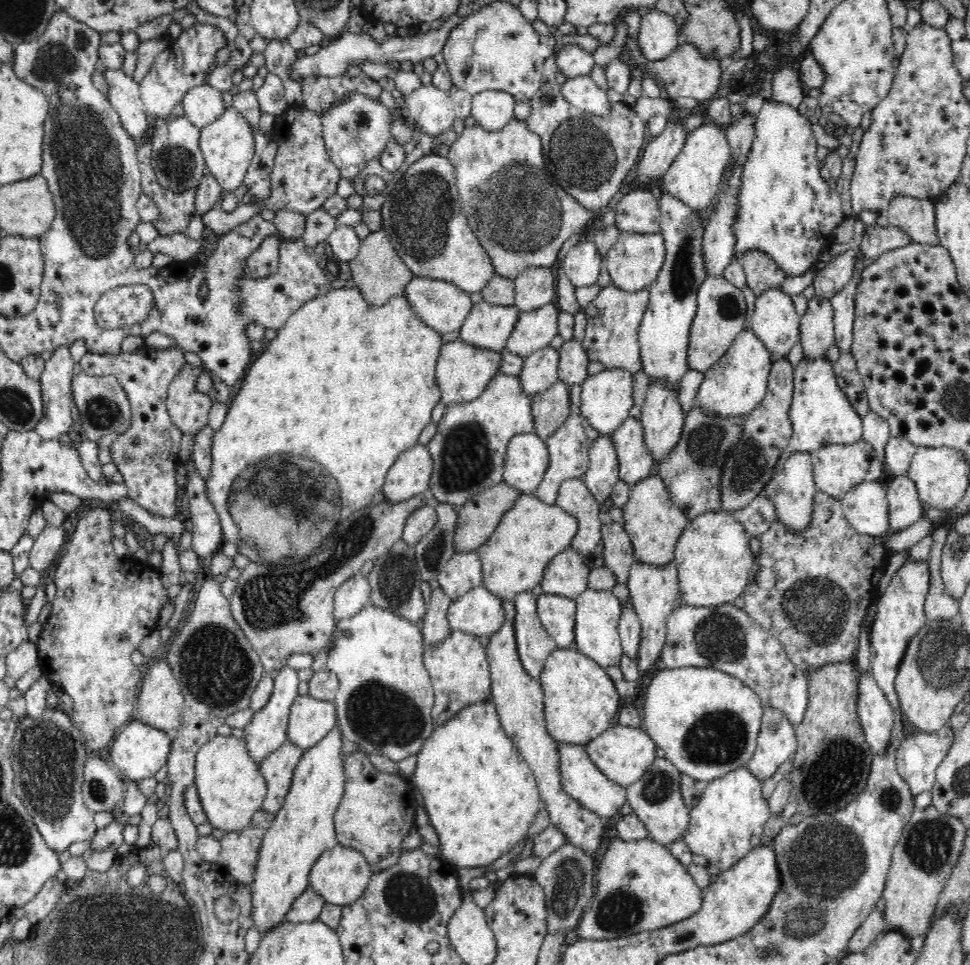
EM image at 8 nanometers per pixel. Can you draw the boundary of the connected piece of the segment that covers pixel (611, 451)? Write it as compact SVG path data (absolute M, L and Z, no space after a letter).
M599 435L591 442L589 467L582 480L602 509L604 500L611 497L614 485L619 480L618 457L611 435Z

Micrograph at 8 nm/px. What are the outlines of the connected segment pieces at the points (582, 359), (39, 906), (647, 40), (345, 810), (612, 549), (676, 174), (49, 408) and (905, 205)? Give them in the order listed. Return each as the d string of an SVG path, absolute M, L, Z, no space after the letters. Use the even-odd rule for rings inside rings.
M576 340L565 341L557 350L559 354L558 378L568 384L581 385L588 376L588 356L582 342Z
M50 878L42 890L38 892L23 908L25 909L25 916L33 925L37 925L42 919L45 919L50 911L54 908L54 905L60 899L60 896L65 893L65 884L60 884L58 880Z
M651 9L641 16L640 24L637 44L646 61L662 61L678 48L679 27L670 15Z
M356 751L345 758L345 791L336 813L334 825L337 842L360 851L364 858L372 865L386 858L396 851L400 842L408 836L415 826L414 816L418 804L415 800L415 792L408 779L401 774L385 774L379 772L371 764L369 756L362 751Z
M604 518L601 523L602 556L606 568L613 572L617 582L627 582L630 567L638 560L630 536L624 525Z
M704 123L687 134L684 146L661 177L663 188L692 210L706 209L716 202L720 194L721 178L730 159L731 146L724 128L713 123Z
M63 345L56 349L49 360L45 360L45 367L39 378L39 383L42 390L42 403L44 403L44 415L41 416L35 431L44 440L56 440L62 435L66 435L68 430L74 424L72 418L73 393L72 385L73 372L76 368L76 363L70 355L68 346Z
M908 195L894 196L885 213L889 224L910 235L911 242L936 246L936 213L930 199L920 200Z

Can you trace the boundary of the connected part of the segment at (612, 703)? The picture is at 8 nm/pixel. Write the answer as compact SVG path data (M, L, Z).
M575 647L551 652L540 681L546 728L556 743L586 746L616 724L620 695L614 687L615 682L595 660Z

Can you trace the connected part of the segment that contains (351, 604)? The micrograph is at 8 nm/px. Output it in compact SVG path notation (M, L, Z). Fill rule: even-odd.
M361 572L345 580L335 592L334 618L338 621L350 618L370 605L370 591L369 580Z

